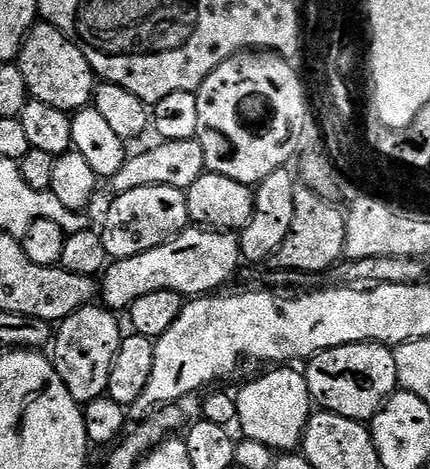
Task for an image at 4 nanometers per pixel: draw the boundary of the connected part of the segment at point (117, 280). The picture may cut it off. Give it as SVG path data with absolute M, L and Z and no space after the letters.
M192 225L169 243L158 245L158 249L146 249L146 253L115 260L99 280L98 295L103 306L116 313L131 307L138 297L146 297L146 293L173 291L185 297L204 297L223 288L220 286L241 263L240 240L235 234Z

